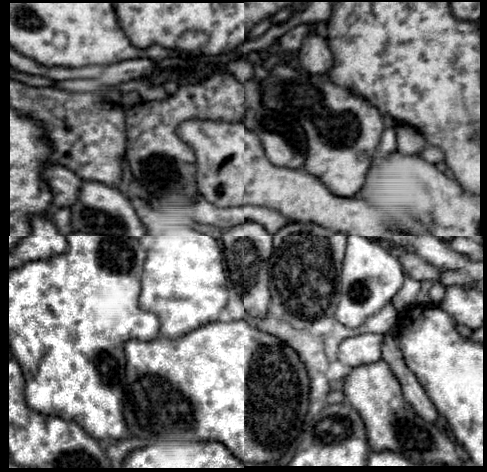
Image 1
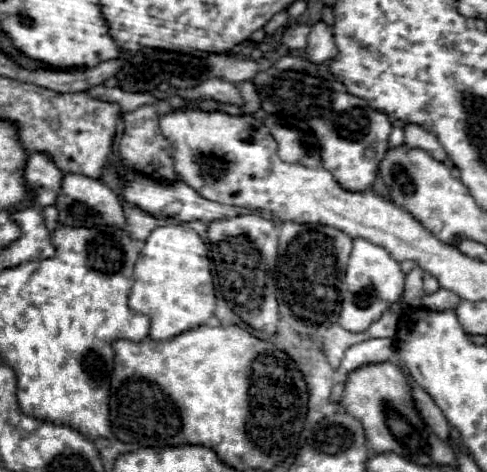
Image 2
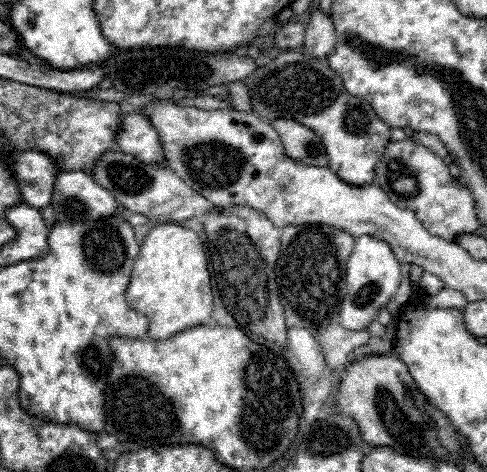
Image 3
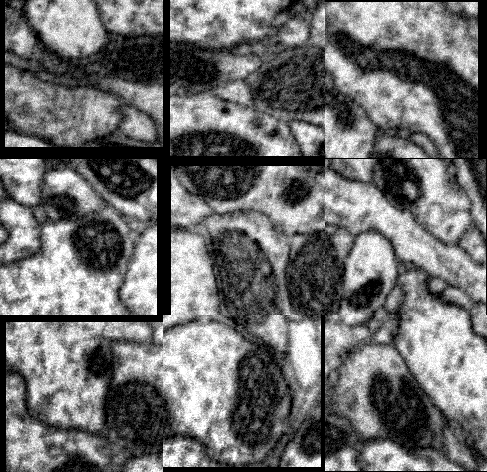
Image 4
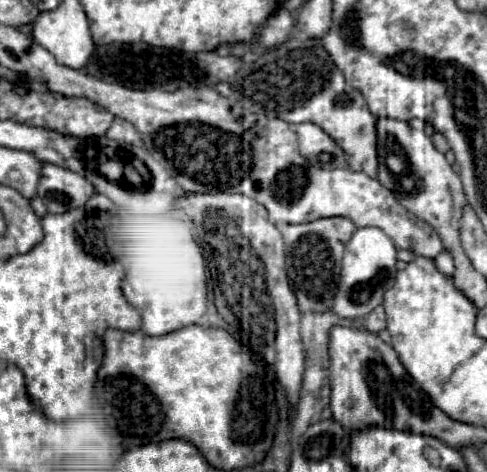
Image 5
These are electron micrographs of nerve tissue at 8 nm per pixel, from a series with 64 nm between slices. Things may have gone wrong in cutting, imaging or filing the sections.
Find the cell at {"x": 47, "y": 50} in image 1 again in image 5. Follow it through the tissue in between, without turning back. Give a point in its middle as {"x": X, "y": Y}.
{"x": 65, "y": 33}

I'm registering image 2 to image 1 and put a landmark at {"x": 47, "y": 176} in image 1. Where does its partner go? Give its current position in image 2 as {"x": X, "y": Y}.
{"x": 37, "y": 173}

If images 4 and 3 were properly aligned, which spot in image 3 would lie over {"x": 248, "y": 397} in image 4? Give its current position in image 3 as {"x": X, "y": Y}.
{"x": 252, "y": 402}

